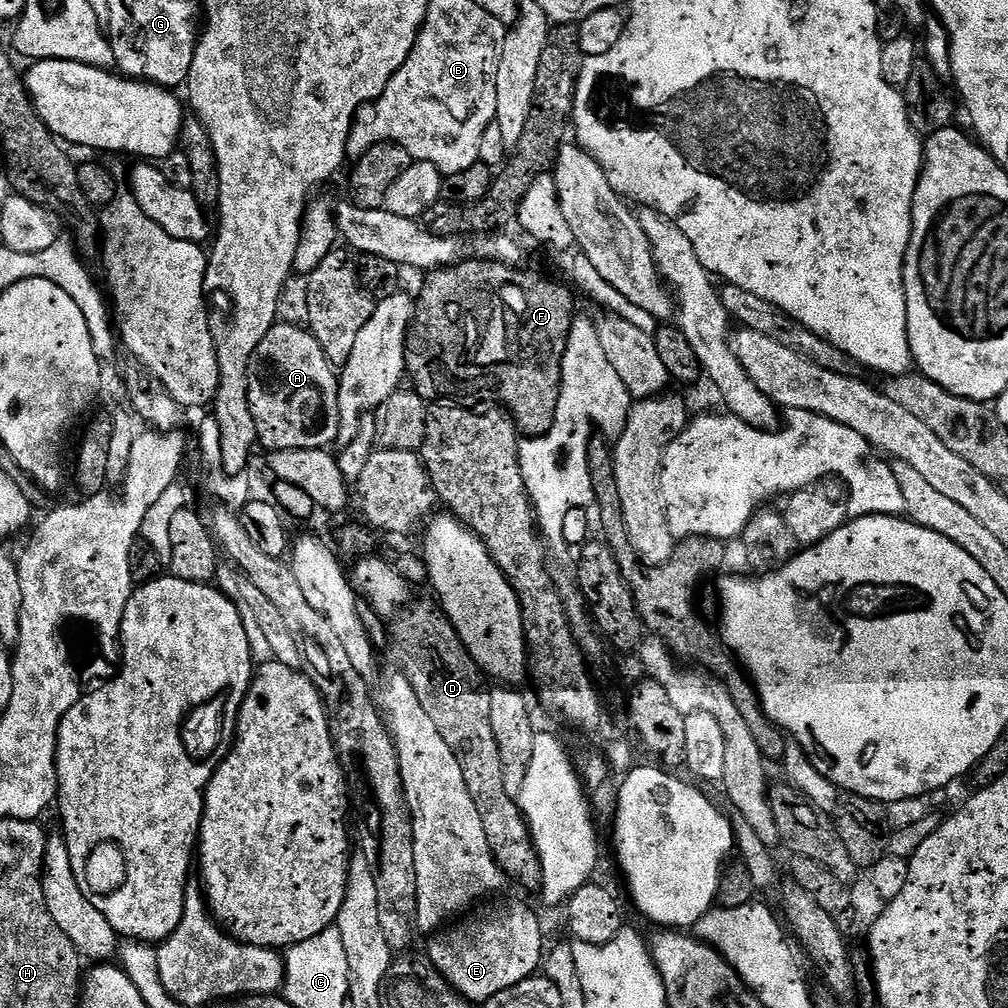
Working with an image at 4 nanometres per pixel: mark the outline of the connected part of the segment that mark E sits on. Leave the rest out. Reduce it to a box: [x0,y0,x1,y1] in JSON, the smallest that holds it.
[427,904,544,1006]

